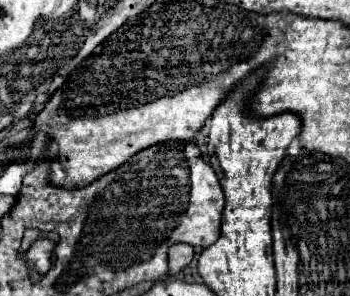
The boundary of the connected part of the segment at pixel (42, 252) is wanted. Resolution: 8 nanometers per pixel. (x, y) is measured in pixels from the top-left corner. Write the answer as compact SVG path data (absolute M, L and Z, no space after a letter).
M39 239L35 241L29 251L27 251L27 263L35 271L49 271L51 267L51 251L53 251L53 241L49 239Z

